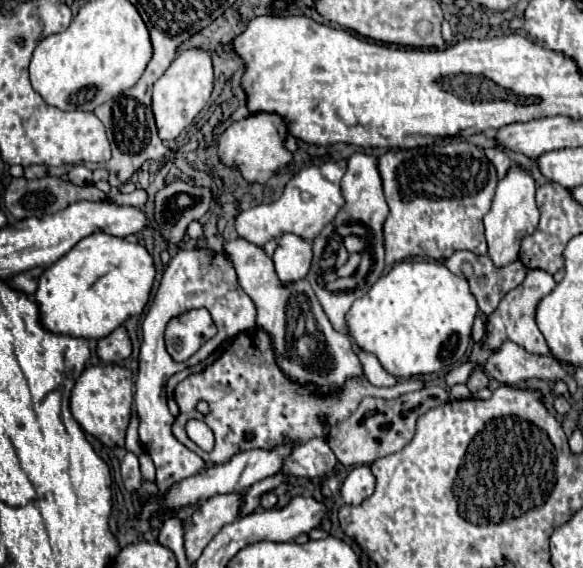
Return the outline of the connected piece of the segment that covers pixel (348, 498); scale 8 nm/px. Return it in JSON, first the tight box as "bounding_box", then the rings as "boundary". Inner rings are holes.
{"bounding_box":[341,465,373,505],"boundary":[[[359,465],[351,469],[351,473],[345,477],[341,485],[341,499],[347,505],[359,505],[373,493],[373,473],[367,465]]]}

